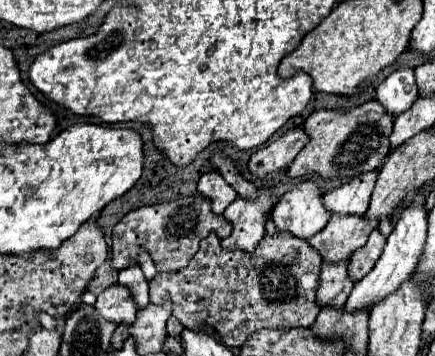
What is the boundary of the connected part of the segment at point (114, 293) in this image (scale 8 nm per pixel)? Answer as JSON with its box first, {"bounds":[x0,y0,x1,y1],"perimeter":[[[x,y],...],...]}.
{"bounds":[96,284,136,324],"perimeter":[[[114,284],[110,288],[106,288],[98,300],[96,300],[96,310],[100,310],[100,314],[116,324],[124,322],[124,324],[132,324],[136,318],[136,302],[134,296],[130,294],[128,286],[122,284]]]}

